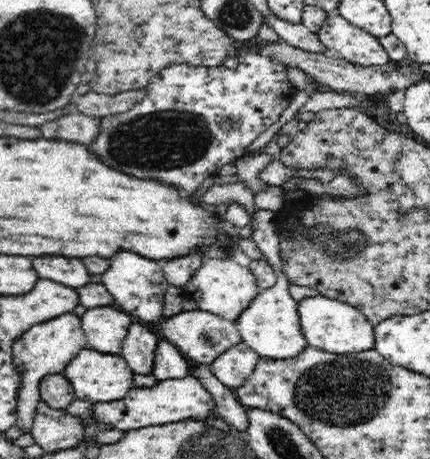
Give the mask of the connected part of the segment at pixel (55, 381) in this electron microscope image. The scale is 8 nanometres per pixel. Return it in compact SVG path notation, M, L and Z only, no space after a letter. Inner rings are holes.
M63 373L49 374L40 382L41 400L55 410L65 410L75 399L73 384Z

